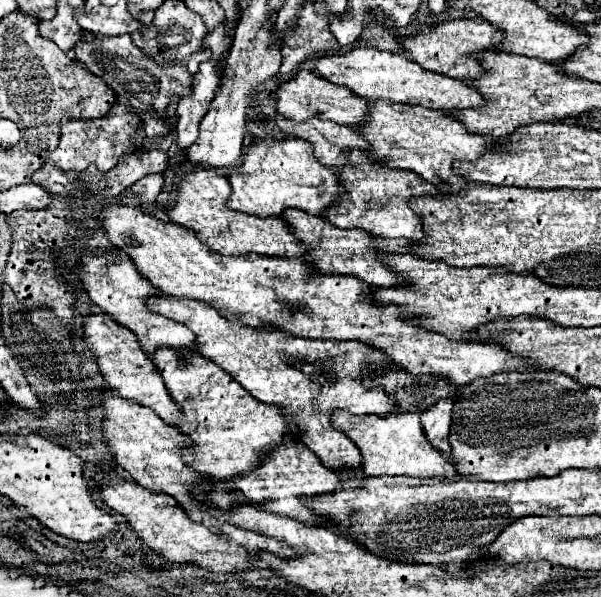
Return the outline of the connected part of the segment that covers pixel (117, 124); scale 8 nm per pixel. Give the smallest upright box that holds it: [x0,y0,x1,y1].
[51,103,145,171]

